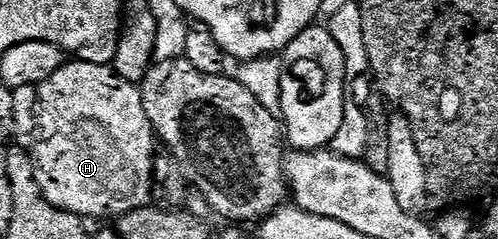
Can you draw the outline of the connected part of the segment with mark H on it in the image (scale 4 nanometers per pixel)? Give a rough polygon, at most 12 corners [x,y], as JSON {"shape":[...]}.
{"shape":[[66,60],[36,88],[34,175],[83,220],[151,205],[141,89]]}

